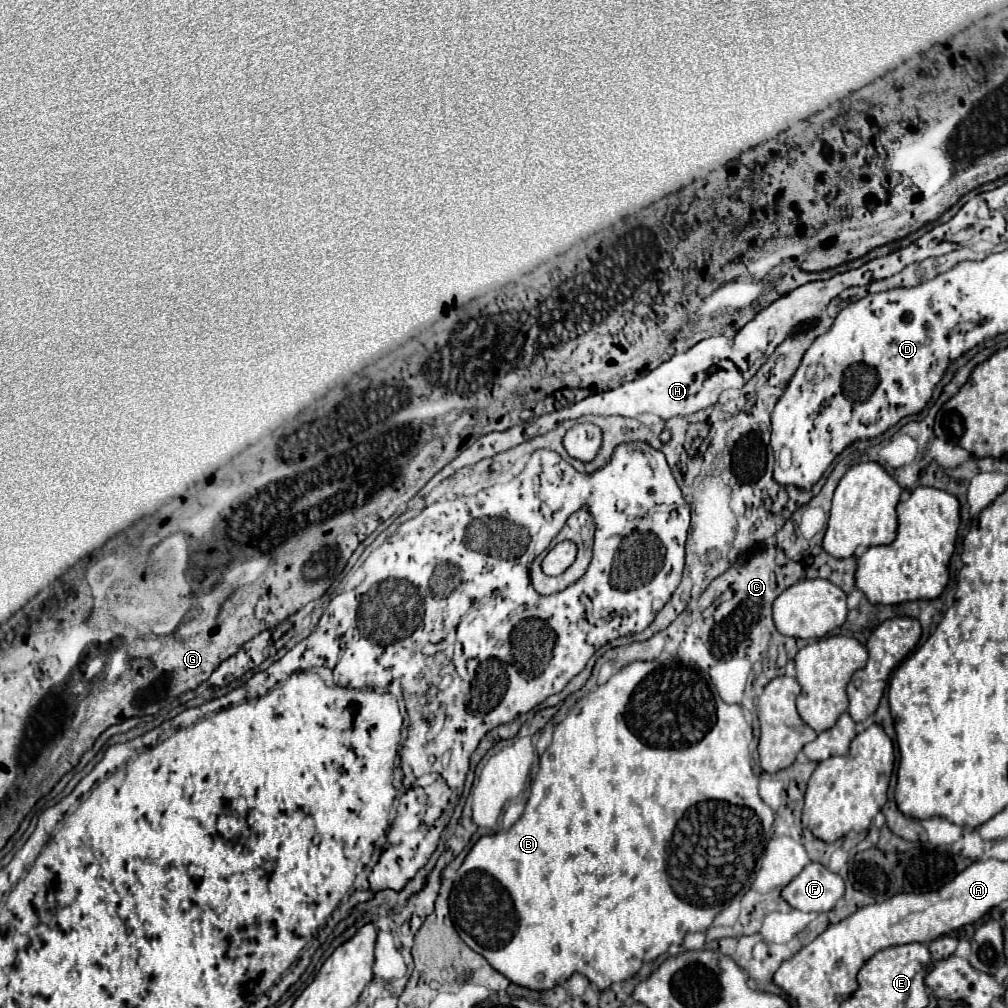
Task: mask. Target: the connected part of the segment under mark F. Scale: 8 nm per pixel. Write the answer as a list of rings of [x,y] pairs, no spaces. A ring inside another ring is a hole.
[[[819,863],[807,865],[785,889],[783,899],[805,913],[825,913],[843,897],[843,879]]]

